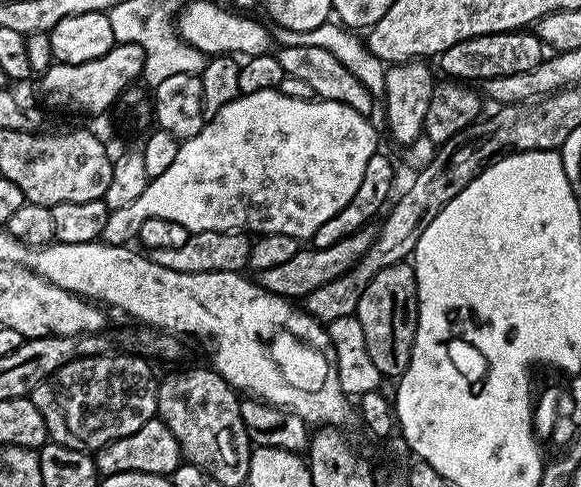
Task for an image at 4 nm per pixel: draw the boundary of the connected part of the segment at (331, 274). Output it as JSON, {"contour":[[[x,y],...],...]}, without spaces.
{"contour":[[[374,224],[364,225],[353,235],[341,239],[341,243],[333,243],[333,247],[324,249],[301,247],[297,251],[297,255],[293,255],[293,259],[281,263],[278,267],[258,270],[257,284],[260,289],[269,291],[278,297],[306,299],[310,293],[317,291],[317,287],[325,287],[325,283],[333,283],[333,279],[345,275],[345,271],[352,269],[365,255],[365,251],[369,251],[369,247],[373,247],[376,232]]]}

